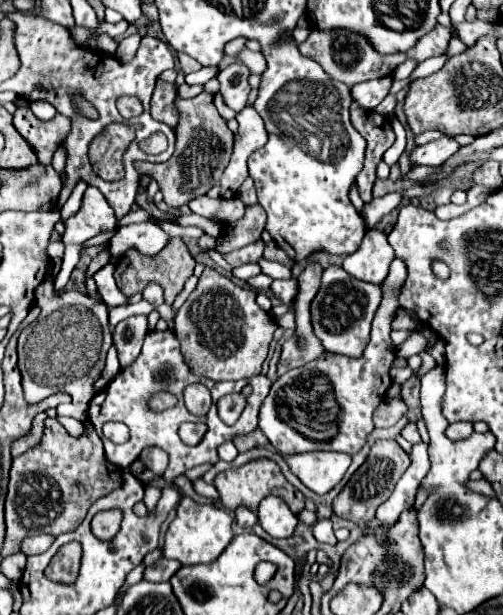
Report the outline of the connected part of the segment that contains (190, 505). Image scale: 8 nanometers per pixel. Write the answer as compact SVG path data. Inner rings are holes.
M145 471L139 475L139 479L147 485L155 485L163 490L165 487L173 487L180 494L179 505L177 505L177 515L171 521L167 533L165 533L165 545L163 545L163 555L167 559L177 559L183 565L197 565L197 563L209 563L215 561L221 551L229 545L229 541L233 539L233 517L229 515L229 511L215 507L215 505L199 505L193 499L185 497L185 494L173 483L167 483L161 479L161 475L153 475L153 471Z

